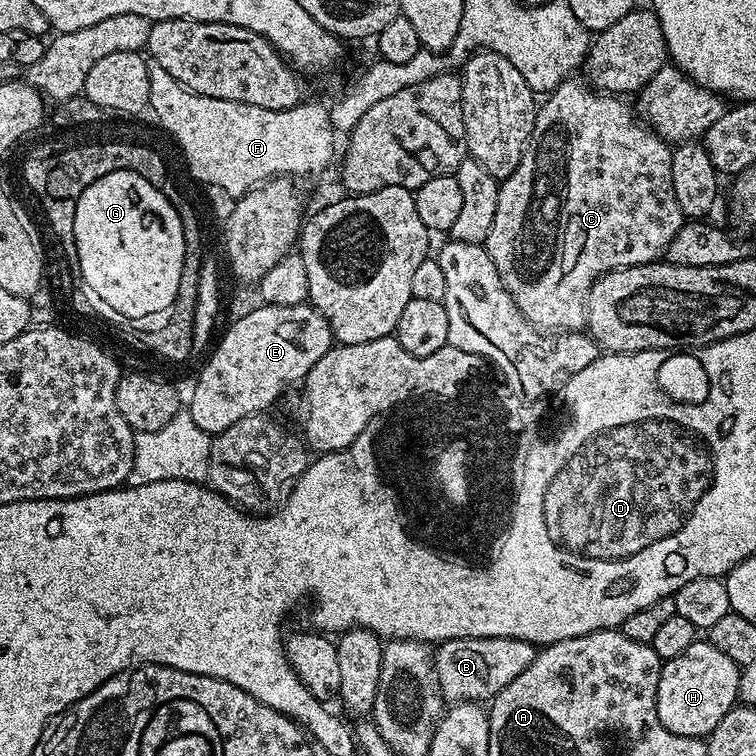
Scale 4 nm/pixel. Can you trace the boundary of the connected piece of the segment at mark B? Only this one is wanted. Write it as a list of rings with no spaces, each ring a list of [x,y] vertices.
[[[458,638],[435,645],[434,659],[440,692],[448,702],[488,702],[498,695],[530,662],[534,662],[537,645],[522,638]]]

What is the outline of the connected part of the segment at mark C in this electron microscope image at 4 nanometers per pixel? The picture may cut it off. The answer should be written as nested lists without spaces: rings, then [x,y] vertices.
[[[569,78],[563,80],[553,92],[547,93],[548,100],[536,109],[536,121],[532,137],[528,139],[526,150],[514,170],[501,183],[498,194],[498,210],[494,213],[494,223],[490,234],[484,239],[485,250],[490,254],[498,276],[506,290],[514,298],[518,310],[534,327],[548,334],[567,334],[585,327],[588,319],[588,295],[599,276],[605,276],[619,268],[633,268],[643,264],[657,263],[667,253],[670,242],[678,230],[685,224],[686,218],[680,213],[678,198],[674,198],[674,178],[672,177],[672,148],[667,142],[653,132],[639,115],[627,104],[627,99],[616,94],[605,94],[591,86],[583,79]]]

